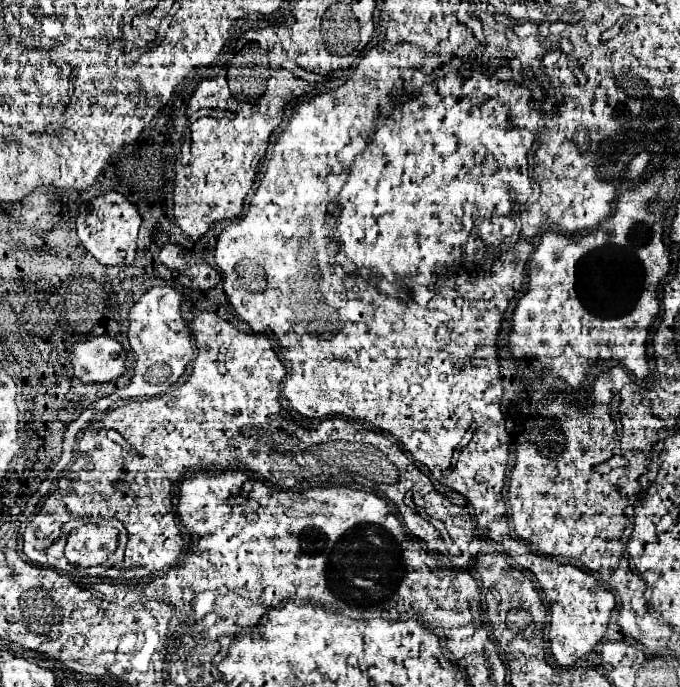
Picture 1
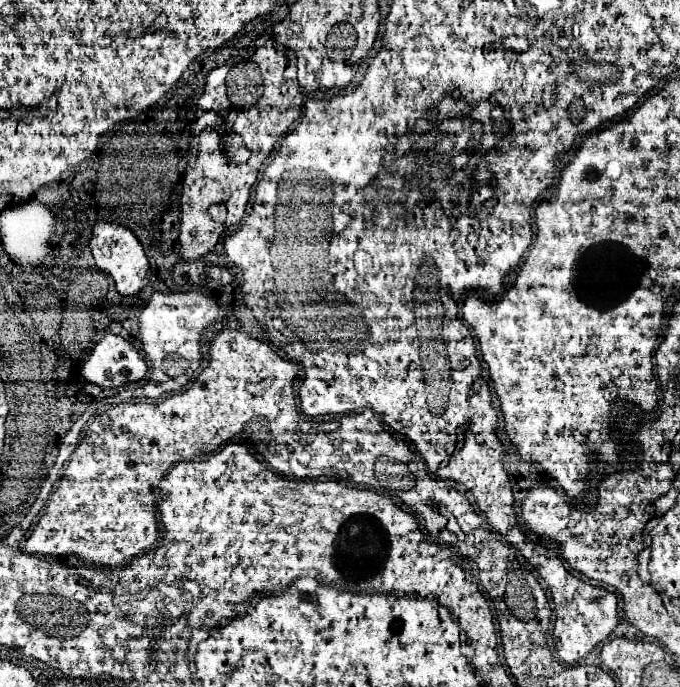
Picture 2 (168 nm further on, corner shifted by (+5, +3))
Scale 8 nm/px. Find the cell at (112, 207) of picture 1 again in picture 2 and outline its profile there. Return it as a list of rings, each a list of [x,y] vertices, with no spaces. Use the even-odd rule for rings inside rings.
[[[97,218],[95,224],[91,226],[91,240],[89,240],[91,254],[95,258],[95,264],[99,270],[107,272],[113,276],[115,286],[121,294],[137,294],[149,284],[149,262],[147,256],[137,240],[137,236],[125,228],[123,224],[117,224],[107,218]]]

